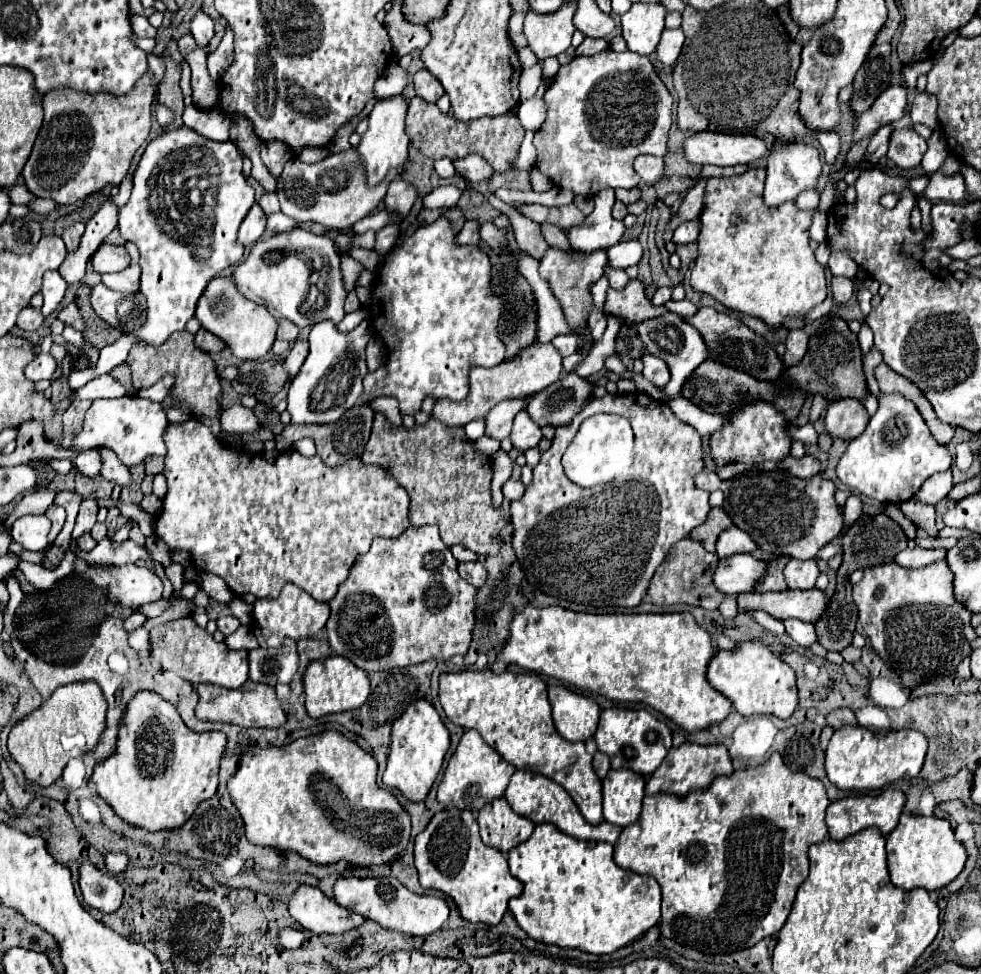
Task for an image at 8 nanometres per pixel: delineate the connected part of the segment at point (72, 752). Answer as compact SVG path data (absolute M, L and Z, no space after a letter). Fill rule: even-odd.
M71 682L59 686L35 714L25 716L9 732L9 752L23 768L27 780L49 786L61 778L63 768L70 759L79 757L95 748L99 734L105 728L107 702L97 682Z

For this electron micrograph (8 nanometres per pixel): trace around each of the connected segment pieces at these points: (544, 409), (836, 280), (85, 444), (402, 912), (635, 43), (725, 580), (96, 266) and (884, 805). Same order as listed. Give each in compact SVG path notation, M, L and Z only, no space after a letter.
M567 374L553 382L553 386L537 392L529 400L527 412L539 426L565 426L587 404L593 388L595 386L589 380L579 378L577 374Z
M833 276L831 280L831 294L837 302L847 302L851 300L853 292L855 292L855 282L849 278L841 278L841 276Z
M123 396L115 400L95 400L85 414L83 430L73 438L71 450L89 450L93 446L105 444L117 452L125 466L141 464L147 456L165 456L163 434L169 426L163 404L151 402L139 396Z
M339 878L335 882L335 902L355 910L363 918L379 922L383 928L409 936L427 936L437 932L449 918L449 908L443 898L413 894L401 882L397 882L397 878Z
M633 4L631 10L621 16L627 48L641 56L655 52L665 26L665 14L667 10L661 4Z
M731 554L729 558L719 560L713 584L727 596L753 592L755 582L765 576L765 570L767 562L755 560L751 554Z
M101 244L91 258L93 270L99 274L115 274L129 266L131 258L121 244Z
M893 788L883 790L877 796L871 796L871 794L849 796L849 798L841 798L841 800L835 800L829 804L827 814L825 814L825 824L829 826L829 836L833 840L843 840L843 838L857 834L859 830L869 828L869 826L879 828L881 834L887 836L897 826L903 806L905 806L905 794L901 790L893 790Z

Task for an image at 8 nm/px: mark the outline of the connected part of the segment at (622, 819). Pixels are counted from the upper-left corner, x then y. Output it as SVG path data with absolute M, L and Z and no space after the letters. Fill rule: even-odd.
M609 770L603 778L603 814L605 820L617 826L637 822L641 814L641 800L645 778L633 770Z

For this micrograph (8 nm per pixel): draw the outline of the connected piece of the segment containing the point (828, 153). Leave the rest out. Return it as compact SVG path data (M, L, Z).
M819 132L817 134L817 140L823 146L825 162L831 166L833 160L837 158L837 152L839 152L839 136L835 132Z

